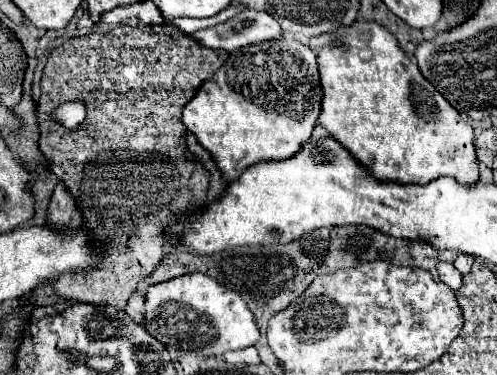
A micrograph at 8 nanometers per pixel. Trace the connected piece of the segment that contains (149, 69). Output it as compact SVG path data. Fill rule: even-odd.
M167 23L145 27L117 25L107 33L71 37L47 55L41 77L41 99L37 103L41 153L45 155L51 171L75 197L83 213L85 227L109 251L103 259L103 267L91 271L91 275L61 275L53 285L61 299L111 305L121 311L137 283L159 265L163 255L171 253L175 243L169 243L165 239L169 235L159 229L163 229L165 223L171 223L173 215L179 215L183 209L189 211L193 207L201 207L209 189L209 171L189 151L185 125L181 119L175 121L173 117L181 117L181 101L189 101L199 85L211 79L227 57L227 51L203 47L201 43L195 43L191 35ZM67 101L85 103L87 117L79 127L75 127L75 131L69 131L53 117L53 111Z

